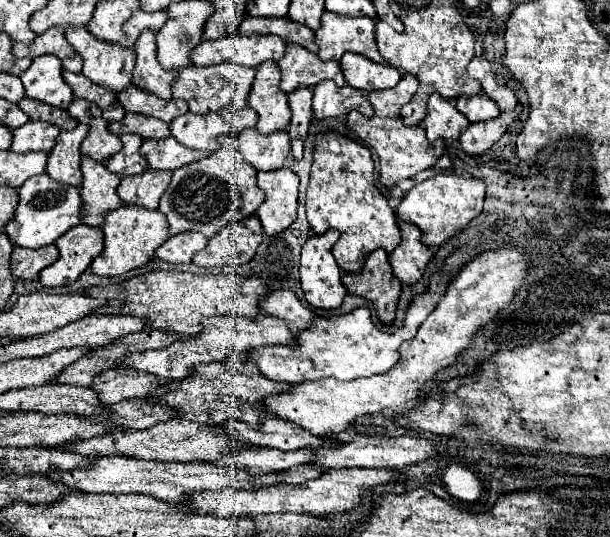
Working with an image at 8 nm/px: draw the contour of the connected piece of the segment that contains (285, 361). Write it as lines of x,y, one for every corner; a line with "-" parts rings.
459,247
447,261
445,261
445,271
441,275
435,275
429,281
429,289
421,295
415,295
413,303
409,303
403,325
399,329
383,331
379,329
373,319
371,311
367,307
357,307
351,313
345,315
333,315
333,317
317,317
311,329
305,329
299,333
297,341
301,347
283,347
283,345
273,345
273,347
257,347
251,351
251,359
259,365
261,373
267,379
273,381
283,381
283,383
301,383
305,379
323,379
323,377
335,377
339,381
351,381
359,377
369,377
375,373
385,373
391,367
395,367
399,359
399,347
403,341
411,339
419,325
427,319
427,315
435,309
439,299
445,295
449,281
455,279
455,275
461,271
467,261
475,259
479,255
477,247

